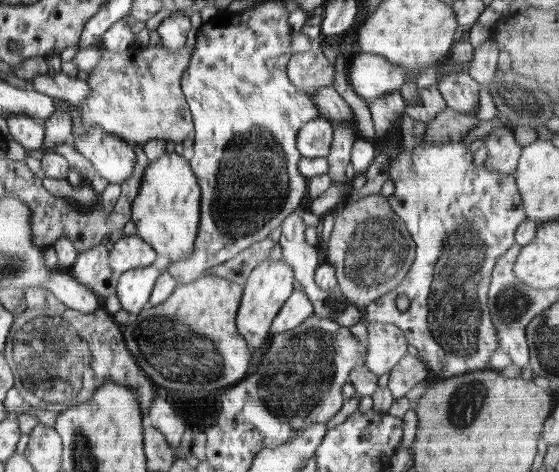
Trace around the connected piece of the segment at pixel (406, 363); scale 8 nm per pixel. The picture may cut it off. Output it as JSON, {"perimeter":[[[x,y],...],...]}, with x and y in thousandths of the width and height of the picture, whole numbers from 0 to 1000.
{"perimeter":[[[730,748],[705,773],[696,790],[698,807],[692,820],[699,826],[707,847],[725,841],[751,807],[776,805],[762,767]]]}

